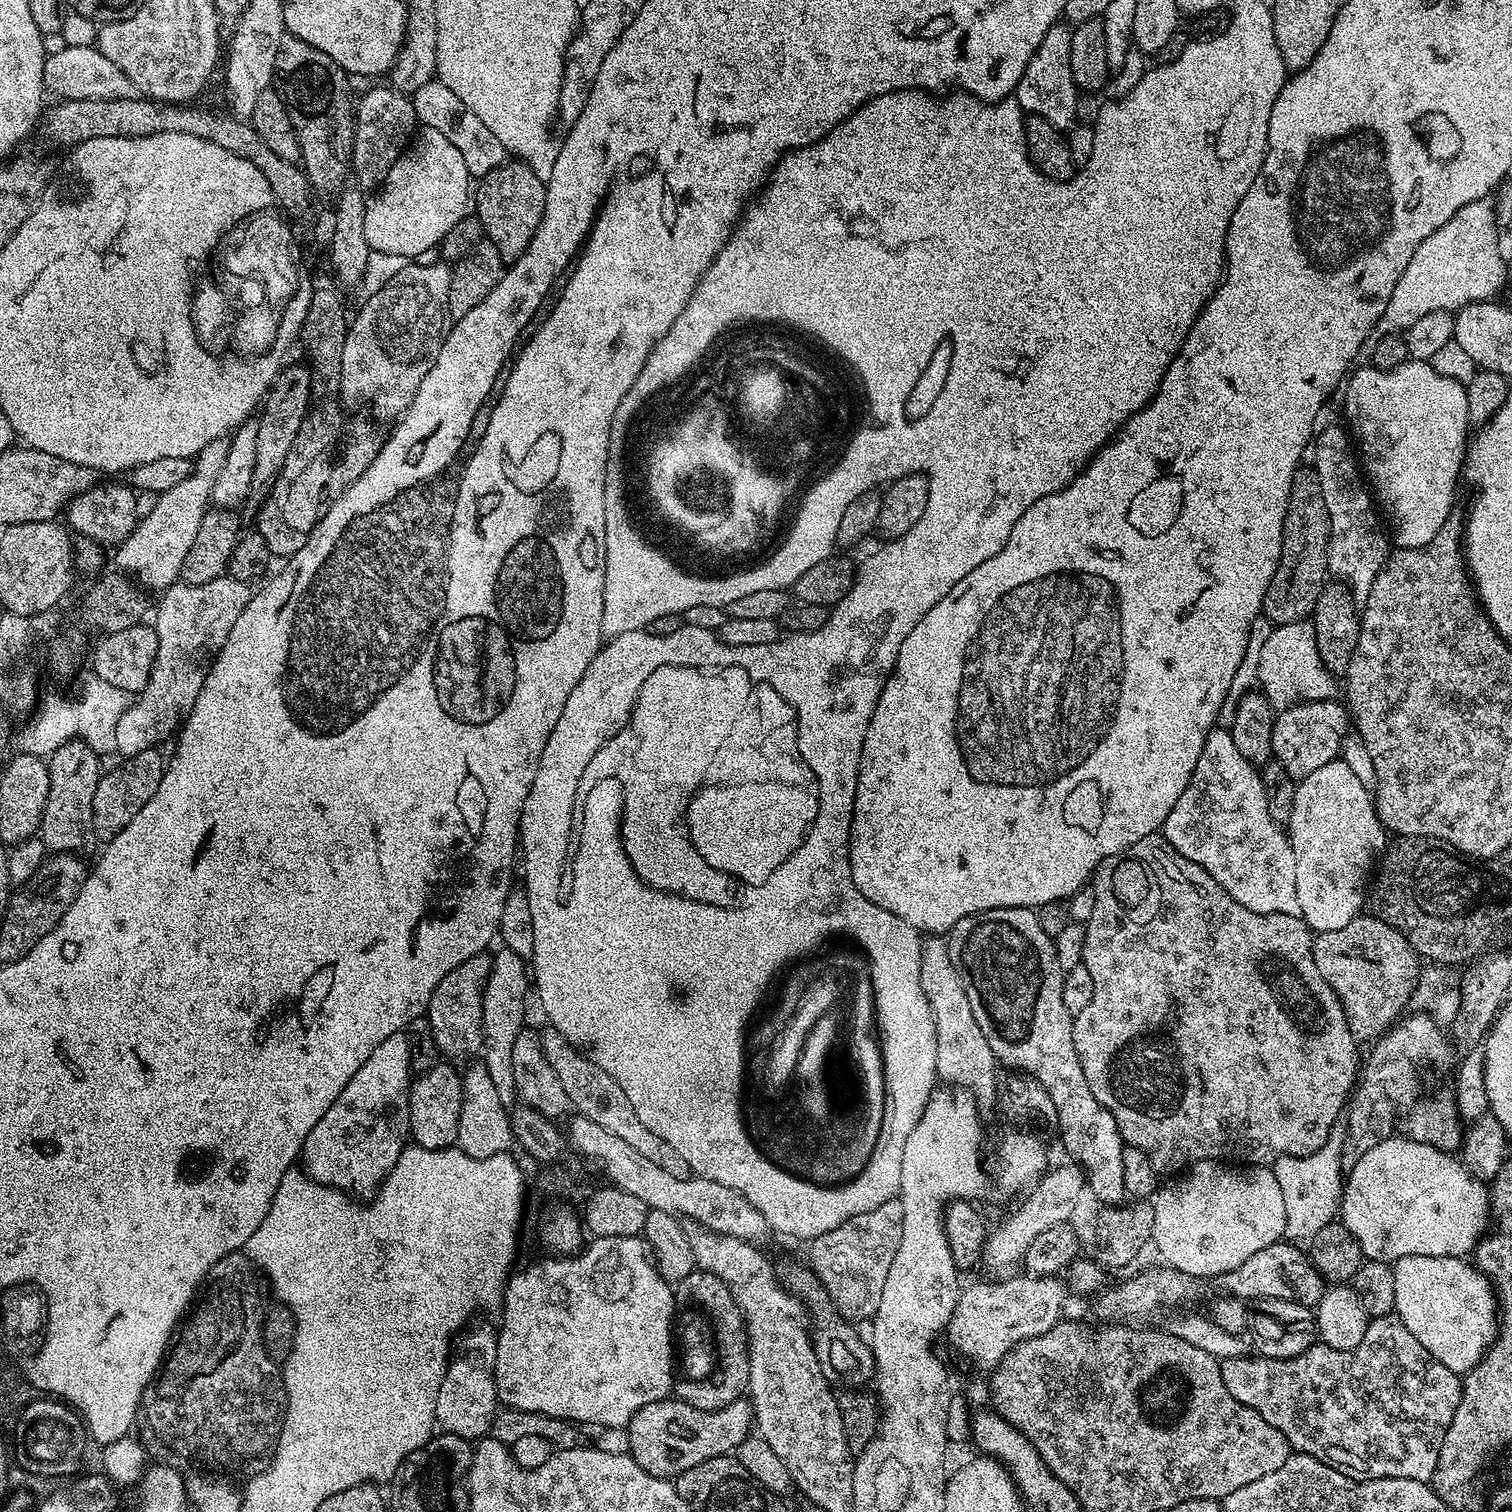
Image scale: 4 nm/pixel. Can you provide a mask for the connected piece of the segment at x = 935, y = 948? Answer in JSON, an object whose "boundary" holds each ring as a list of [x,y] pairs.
{"boundary":[[[932,934],[923,941],[920,981],[938,1034],[937,1077],[941,1081],[953,1080],[957,1089],[969,1093],[981,1105],[991,1105],[997,1099],[998,1061],[994,1050],[990,1050],[990,1042],[986,1042],[986,1034],[982,1034],[978,1022],[974,1022],[966,986],[962,986],[962,978],[950,958],[943,935]]]}

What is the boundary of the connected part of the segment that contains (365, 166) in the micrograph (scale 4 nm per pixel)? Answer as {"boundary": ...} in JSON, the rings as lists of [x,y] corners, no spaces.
{"boundary":[[[391,86],[370,89],[361,100],[359,97],[354,111],[356,137],[350,166],[354,171],[355,183],[365,190],[372,190],[384,183],[386,174],[390,174],[390,166],[398,162],[398,158],[413,139],[418,128],[416,111],[405,93],[397,92]]]}

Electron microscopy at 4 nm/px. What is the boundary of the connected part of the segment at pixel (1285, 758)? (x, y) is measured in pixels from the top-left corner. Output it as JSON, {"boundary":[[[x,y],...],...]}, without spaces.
{"boundary":[[[1339,699],[1295,704],[1293,708],[1279,709],[1275,718],[1272,755],[1298,782],[1337,759],[1342,742],[1350,735],[1350,713]]]}

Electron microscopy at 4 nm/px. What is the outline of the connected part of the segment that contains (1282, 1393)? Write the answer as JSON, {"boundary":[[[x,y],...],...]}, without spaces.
{"boundary":[[[1395,1314],[1369,1319],[1366,1334],[1362,1334],[1362,1342],[1358,1342],[1358,1346],[1354,1346],[1350,1350],[1334,1350],[1329,1344],[1317,1342],[1311,1344],[1302,1354],[1285,1360],[1259,1354],[1245,1354],[1238,1358],[1221,1360],[1220,1373],[1222,1382],[1226,1382],[1226,1390],[1230,1390],[1230,1394],[1234,1394],[1234,1398],[1238,1398],[1238,1402],[1258,1410],[1258,1414],[1262,1414],[1262,1418],[1266,1418],[1266,1422],[1270,1422],[1270,1426],[1274,1426],[1274,1430],[1278,1430],[1286,1437],[1289,1449],[1305,1452],[1308,1456],[1318,1458],[1318,1462],[1338,1470],[1338,1474],[1346,1474],[1346,1478],[1355,1480],[1410,1478],[1411,1480],[1431,1481],[1432,1475],[1436,1472],[1442,1438],[1446,1438],[1450,1418],[1454,1418],[1454,1410],[1458,1410],[1462,1398],[1461,1377],[1454,1370],[1446,1370],[1446,1366],[1442,1366],[1442,1362],[1438,1362],[1438,1358],[1434,1358],[1430,1354],[1430,1350],[1426,1350],[1426,1346],[1422,1346],[1422,1342],[1418,1342],[1418,1338],[1414,1338],[1414,1334],[1410,1334],[1410,1330],[1406,1330],[1406,1326],[1402,1326],[1402,1322]]]}

